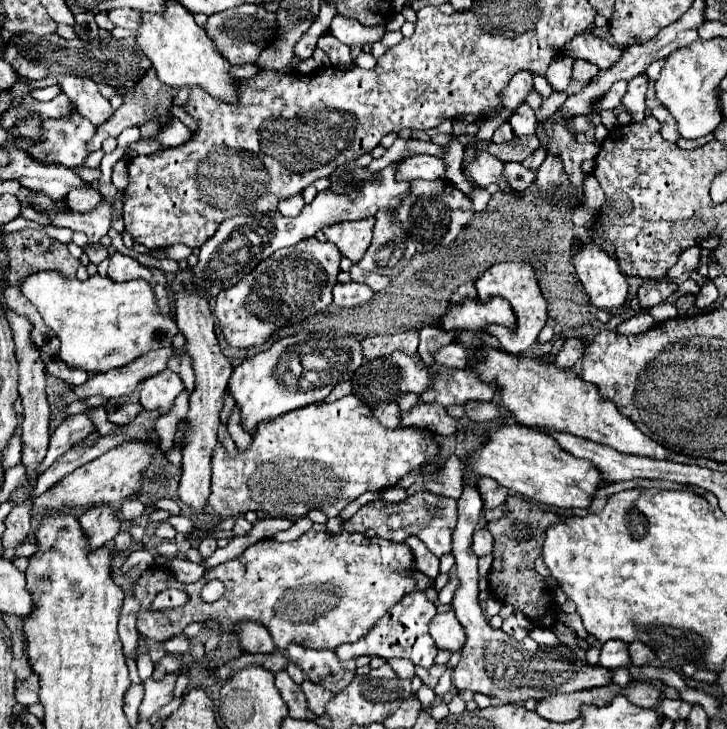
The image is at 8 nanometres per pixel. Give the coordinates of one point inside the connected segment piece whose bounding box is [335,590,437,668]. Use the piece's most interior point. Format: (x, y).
(403, 632)

